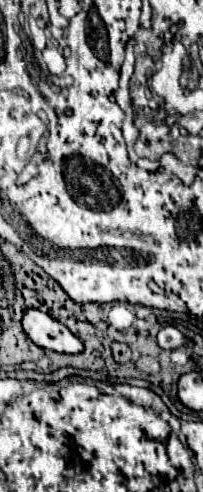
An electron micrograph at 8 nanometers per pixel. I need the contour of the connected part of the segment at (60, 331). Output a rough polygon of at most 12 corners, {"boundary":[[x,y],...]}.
{"boundary":[[27,308],[23,332],[41,348],[77,354],[81,340],[47,312]]}

